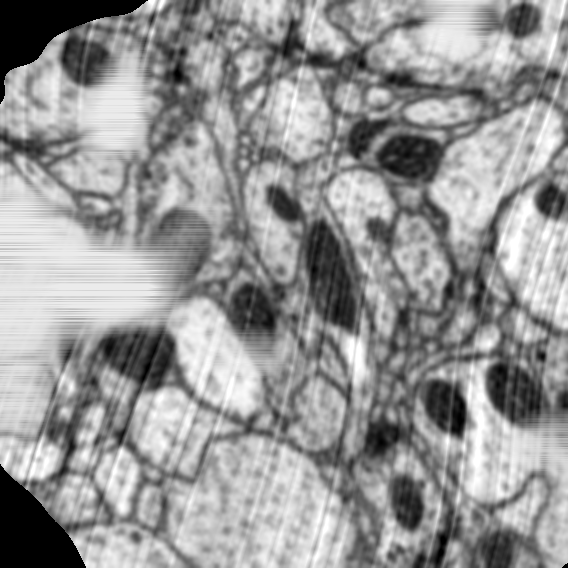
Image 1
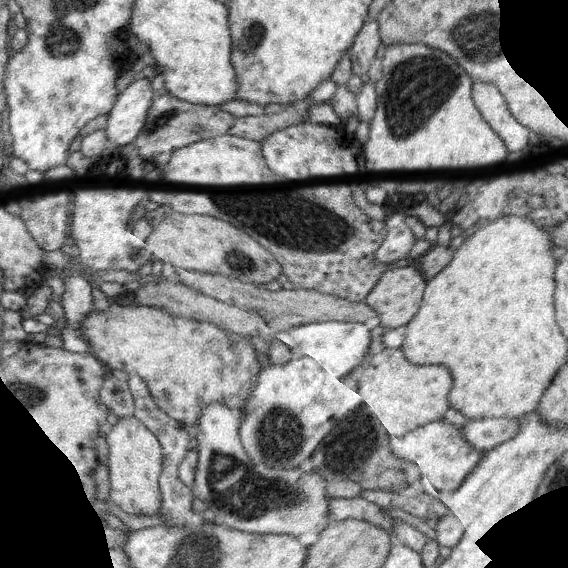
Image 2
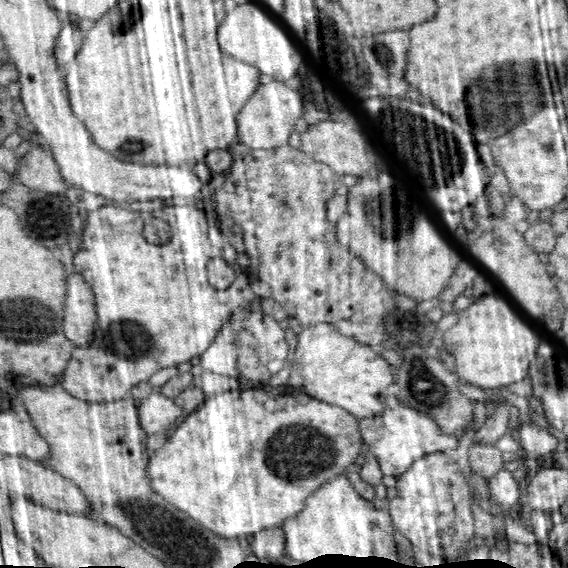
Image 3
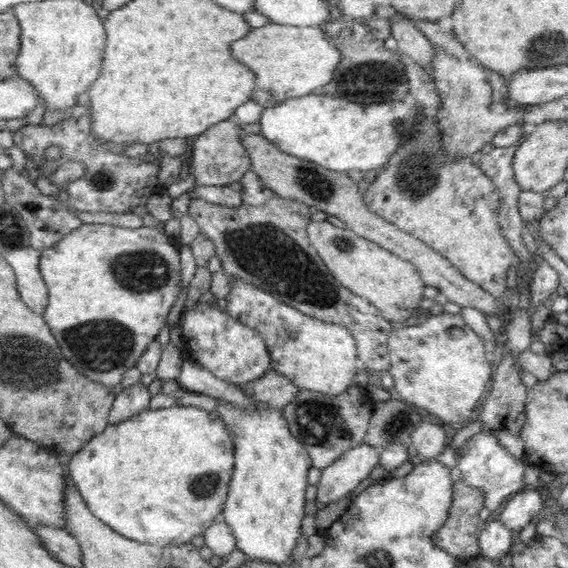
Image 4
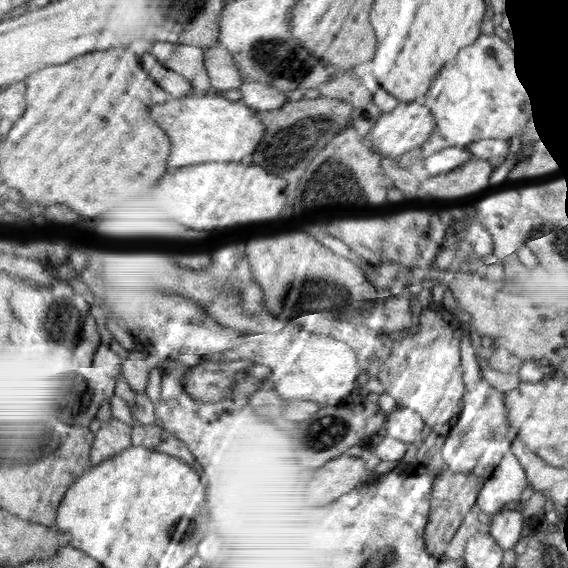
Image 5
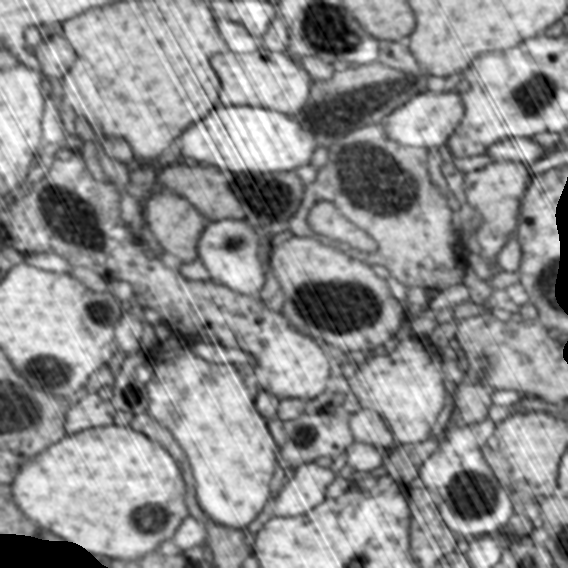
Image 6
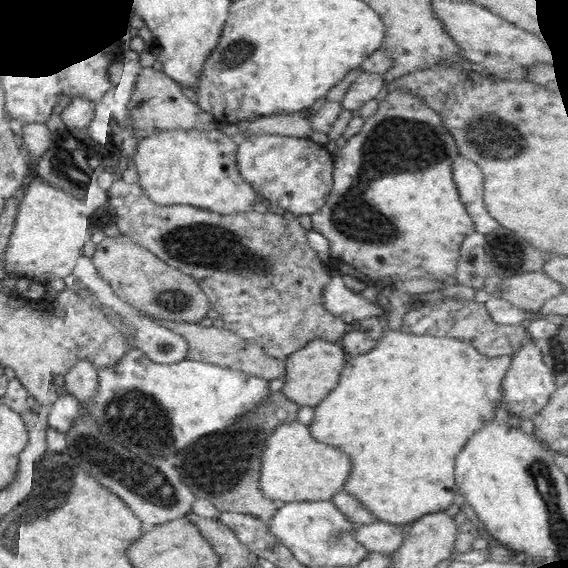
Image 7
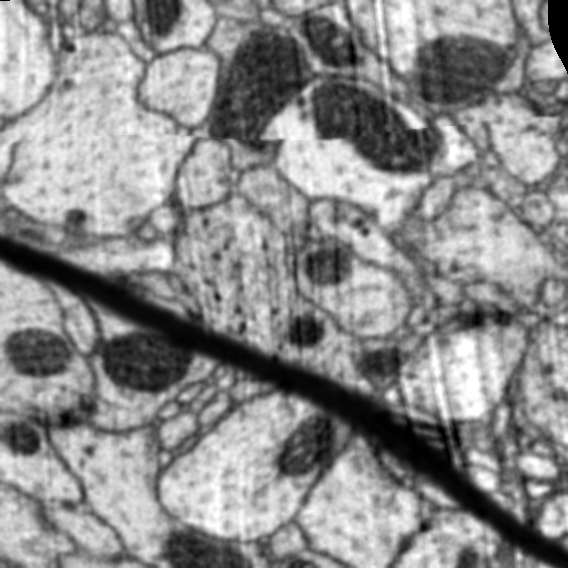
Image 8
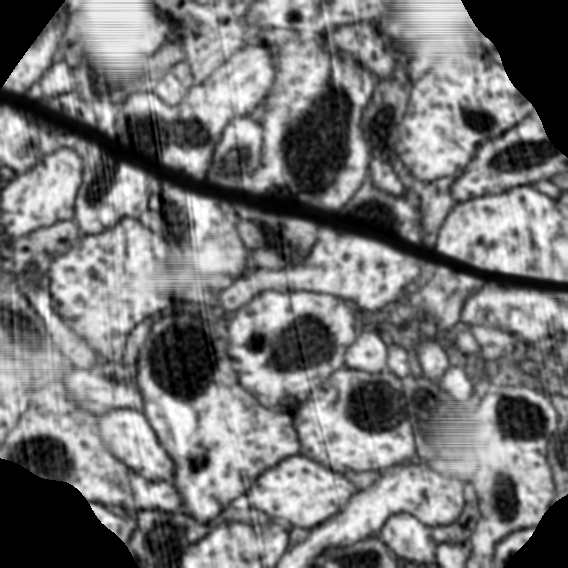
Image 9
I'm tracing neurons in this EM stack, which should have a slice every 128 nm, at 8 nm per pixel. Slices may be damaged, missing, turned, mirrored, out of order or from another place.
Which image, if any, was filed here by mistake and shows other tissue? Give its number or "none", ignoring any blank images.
9

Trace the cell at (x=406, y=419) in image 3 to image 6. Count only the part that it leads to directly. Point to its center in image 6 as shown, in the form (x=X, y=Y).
(x=307, y=491)

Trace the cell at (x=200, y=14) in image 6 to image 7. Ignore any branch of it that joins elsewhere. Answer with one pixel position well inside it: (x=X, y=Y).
(x=400, y=412)

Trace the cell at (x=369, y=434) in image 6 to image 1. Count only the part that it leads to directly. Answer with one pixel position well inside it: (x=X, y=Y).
(x=346, y=93)

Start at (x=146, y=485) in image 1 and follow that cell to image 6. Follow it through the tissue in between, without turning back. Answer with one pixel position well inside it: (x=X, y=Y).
(x=238, y=39)

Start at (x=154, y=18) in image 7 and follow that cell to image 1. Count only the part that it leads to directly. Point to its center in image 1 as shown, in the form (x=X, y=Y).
(x=480, y=168)

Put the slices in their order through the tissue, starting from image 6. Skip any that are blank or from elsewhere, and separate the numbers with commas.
6, 5, 1, 4, 2, 7, 8, 3

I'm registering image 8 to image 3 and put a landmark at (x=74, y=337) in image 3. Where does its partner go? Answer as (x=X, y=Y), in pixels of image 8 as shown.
(x=89, y=357)

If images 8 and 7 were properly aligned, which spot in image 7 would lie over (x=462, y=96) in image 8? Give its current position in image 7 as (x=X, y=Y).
(x=41, y=459)

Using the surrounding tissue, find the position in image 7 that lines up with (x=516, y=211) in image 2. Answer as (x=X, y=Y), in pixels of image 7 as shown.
(x=453, y=343)

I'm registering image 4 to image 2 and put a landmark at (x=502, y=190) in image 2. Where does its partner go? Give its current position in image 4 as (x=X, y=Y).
(x=83, y=178)

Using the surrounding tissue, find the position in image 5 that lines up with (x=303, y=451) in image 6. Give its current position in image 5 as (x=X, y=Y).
(x=328, y=443)

